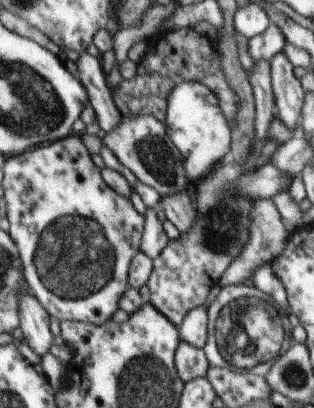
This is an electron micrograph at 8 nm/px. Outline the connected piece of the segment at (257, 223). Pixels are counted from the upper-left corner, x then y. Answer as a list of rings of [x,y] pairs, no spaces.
[[[256,199],[251,206],[251,227],[249,239],[244,245],[240,256],[237,256],[224,271],[219,280],[221,287],[243,283],[246,278],[252,278],[255,268],[273,260],[284,250],[287,238],[290,234],[284,228],[280,211],[276,208],[272,199]]]

